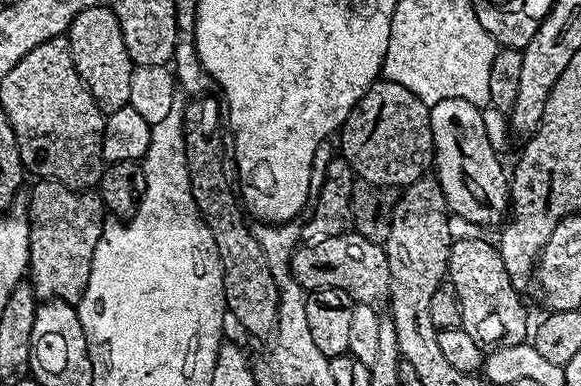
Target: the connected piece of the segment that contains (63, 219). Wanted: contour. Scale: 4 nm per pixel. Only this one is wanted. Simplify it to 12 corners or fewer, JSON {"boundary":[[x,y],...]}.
{"boundary":[[37,180],[28,281],[78,303],[107,211],[93,192]]}

